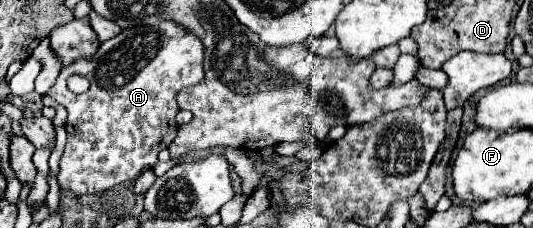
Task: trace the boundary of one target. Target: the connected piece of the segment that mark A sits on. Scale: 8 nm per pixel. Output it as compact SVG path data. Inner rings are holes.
M162 19L156 25L124 29L120 35L104 41L90 59L80 57L72 65L64 67L48 93L52 99L56 99L68 109L68 121L64 125L68 141L64 147L64 155L60 159L60 175L58 175L60 189L76 195L100 193L118 183L132 181L142 171L152 169L158 161L158 153L166 149L176 137L178 129L178 123L174 121L178 113L176 93L204 79L202 61L204 61L202 41L194 33L190 31L186 33L186 29L180 23ZM74 73L90 79L92 85L86 93L76 95L68 91L66 79Z

